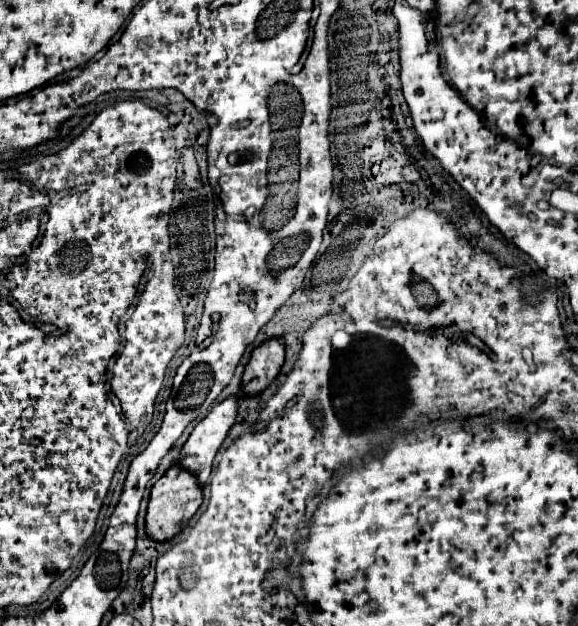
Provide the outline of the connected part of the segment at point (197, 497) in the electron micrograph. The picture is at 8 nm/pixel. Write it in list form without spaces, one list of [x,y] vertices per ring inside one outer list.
[[[172,466],[154,486],[148,502],[148,512],[146,512],[146,534],[154,542],[168,542],[174,536],[178,536],[186,522],[196,514],[198,506],[202,504],[202,490],[194,476],[190,472],[182,470],[180,466]]]

